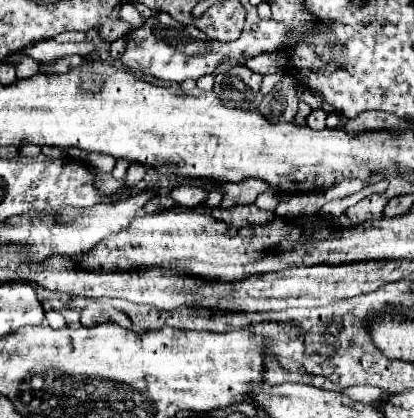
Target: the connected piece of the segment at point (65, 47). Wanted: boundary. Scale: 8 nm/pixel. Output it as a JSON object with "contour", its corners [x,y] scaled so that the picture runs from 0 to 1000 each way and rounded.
{"contour":[[[94,98],[85,108],[70,108],[60,117],[60,127],[70,136],[80,136],[85,146],[133,146],[143,136],[157,136],[157,132],[171,132],[171,127],[186,127],[196,136],[210,136],[220,122],[229,122],[229,108],[225,103],[133,103],[133,98]]]}

